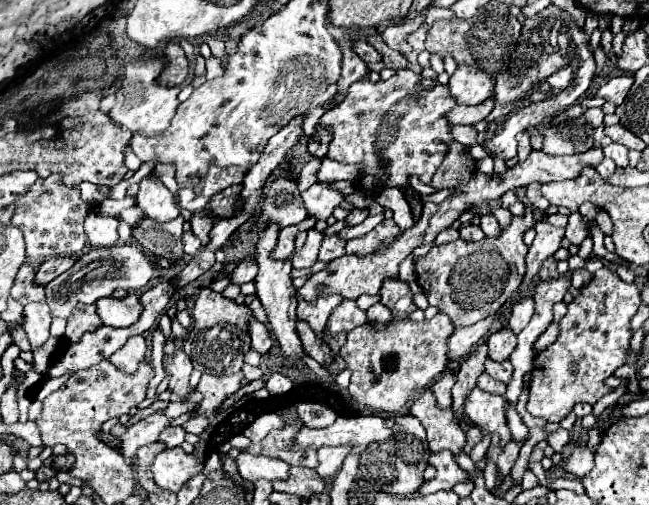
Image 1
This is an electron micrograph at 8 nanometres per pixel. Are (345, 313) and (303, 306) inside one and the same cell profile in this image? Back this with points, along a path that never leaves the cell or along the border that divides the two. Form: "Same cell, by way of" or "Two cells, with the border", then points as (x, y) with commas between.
Two cells, with the border (325, 331), (328, 320), (330, 319), (330, 314), (334, 311), (334, 308), (337, 308), (345, 299)

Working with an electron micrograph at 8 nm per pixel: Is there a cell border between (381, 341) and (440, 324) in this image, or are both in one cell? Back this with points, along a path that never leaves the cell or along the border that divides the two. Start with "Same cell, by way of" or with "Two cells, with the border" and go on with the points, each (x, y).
Same cell, by way of (410, 334)

